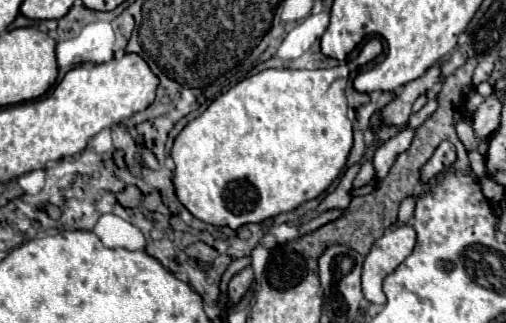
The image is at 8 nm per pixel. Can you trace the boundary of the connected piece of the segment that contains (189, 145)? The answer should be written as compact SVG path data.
M334 67L334 69L316 69L316 71L306 71L306 69L266 69L262 73L256 73L240 83L236 83L230 91L226 91L224 95L220 95L216 101L212 101L208 105L208 109L196 117L194 121L190 121L180 135L174 139L172 145L172 159L176 163L174 169L174 187L176 187L176 195L178 201L200 221L210 223L210 225L220 225L220 227L230 227L230 229L238 229L240 225L246 223L260 223L264 219L276 217L278 213L284 211L292 211L298 205L316 199L320 193L324 193L332 181L340 175L340 171L346 165L348 153L353 146L353 122L348 117L348 105L344 99L344 87L348 83L348 69L346 67Z

